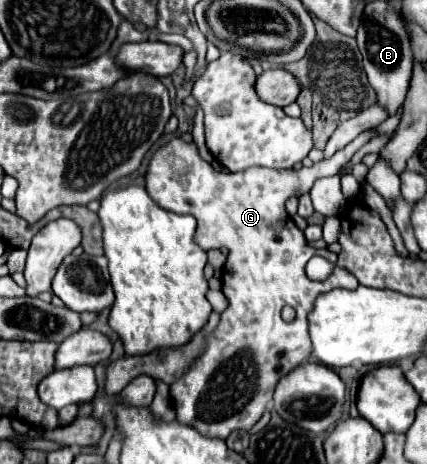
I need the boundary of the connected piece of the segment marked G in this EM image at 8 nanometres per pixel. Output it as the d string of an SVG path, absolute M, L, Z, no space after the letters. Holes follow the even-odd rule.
M371 132L359 134L353 142L349 142L345 148L337 150L331 158L313 164L311 168L289 168L289 170L273 170L263 166L253 166L241 172L225 174L215 172L209 162L205 162L195 144L185 144L181 138L171 140L167 146L163 146L151 160L147 170L147 192L149 196L165 210L175 214L191 214L197 220L195 230L195 244L203 250L211 248L227 248L227 264L223 268L223 294L229 300L227 310L221 314L221 322L215 328L215 332L207 338L207 352L189 368L187 374L183 374L175 384L169 386L171 404L177 412L177 420L185 426L195 428L199 434L209 438L221 438L225 440L233 430L251 430L257 420L261 418L267 402L273 396L273 388L277 382L291 372L297 364L311 358L313 346L309 340L309 322L307 314L313 310L313 304L319 294L325 294L335 288L351 288L355 290L359 286L357 278L347 268L335 268L323 282L309 280L305 274L305 264L313 256L323 256L331 262L337 262L337 254L323 250L313 250L307 242L303 232L295 226L295 222L285 212L285 202L291 196L303 196L309 194L315 180L325 176L335 176L339 168L363 146L367 144ZM291 306L295 308L297 316L293 322L283 322L281 308Z

